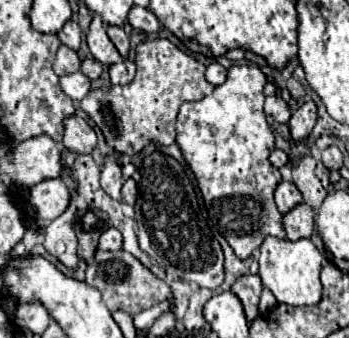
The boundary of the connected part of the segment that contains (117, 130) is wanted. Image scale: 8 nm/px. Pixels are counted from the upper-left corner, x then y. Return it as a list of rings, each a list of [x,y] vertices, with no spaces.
[[[167,38],[143,40],[135,46],[137,74],[133,82],[125,86],[91,90],[83,100],[83,112],[101,128],[107,146],[119,154],[139,154],[149,142],[171,146],[175,142],[175,120],[183,102],[201,100],[213,92],[213,86],[205,80],[205,66],[181,52]]]

